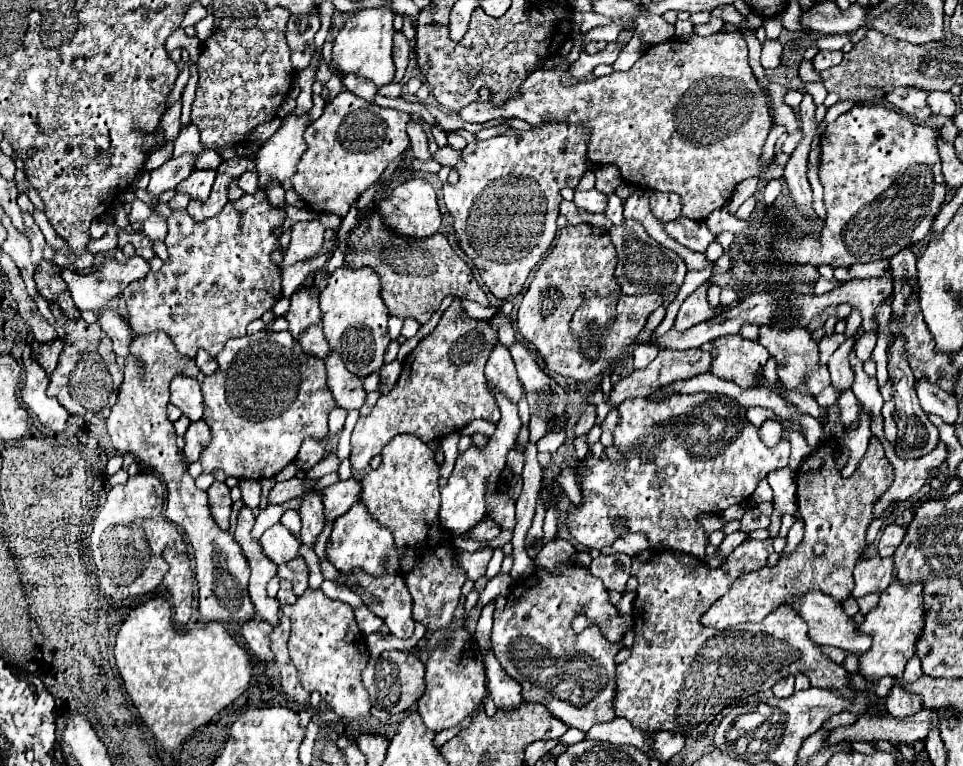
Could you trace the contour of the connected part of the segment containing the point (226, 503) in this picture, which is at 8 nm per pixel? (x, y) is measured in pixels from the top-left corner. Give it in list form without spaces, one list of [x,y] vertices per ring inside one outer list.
[[[214,482],[208,490],[210,510],[214,520],[222,530],[230,528],[230,512],[232,512],[232,500],[230,500],[230,488],[224,482]]]

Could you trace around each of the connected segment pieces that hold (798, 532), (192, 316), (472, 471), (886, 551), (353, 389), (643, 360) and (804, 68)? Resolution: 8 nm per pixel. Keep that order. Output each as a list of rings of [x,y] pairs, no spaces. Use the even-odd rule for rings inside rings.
[[[796,520],[794,526],[790,528],[790,532],[788,532],[786,546],[784,546],[784,550],[782,550],[780,556],[788,556],[788,554],[792,554],[792,552],[796,550],[796,546],[802,542],[802,534],[804,534],[804,522],[802,522],[802,520]]]
[[[262,190],[256,194],[244,194],[236,202],[228,202],[218,216],[206,218],[202,222],[192,220],[186,210],[172,212],[164,242],[168,248],[168,260],[164,260],[164,266],[158,272],[150,272],[144,282],[134,282],[122,292],[130,310],[128,324],[132,332],[142,336],[162,330],[166,336],[170,336],[176,350],[186,358],[194,358],[198,348],[204,348],[210,352],[210,356],[216,356],[230,338],[244,336],[246,326],[252,320],[262,318],[262,314],[272,310],[282,298],[280,268],[272,262],[270,254],[282,248],[280,236],[276,236],[274,230],[280,228],[284,220],[284,208],[272,206]]]
[[[486,384],[486,386],[494,394],[496,404],[502,412],[496,432],[490,436],[488,446],[484,450],[476,450],[474,446],[470,446],[462,456],[458,456],[456,466],[454,466],[446,486],[440,488],[440,494],[442,494],[440,524],[456,536],[464,534],[486,516],[486,494],[496,492],[500,472],[504,470],[504,464],[506,464],[506,454],[514,448],[514,442],[522,428],[522,422],[518,416],[518,406],[512,400],[508,400],[504,394],[500,396],[498,390],[492,388],[492,384]]]
[[[886,524],[882,528],[882,536],[880,536],[880,544],[878,544],[878,554],[884,558],[884,556],[894,556],[896,548],[902,544],[904,540],[904,534],[906,534],[906,528],[904,526],[898,526],[898,524]]]
[[[330,350],[328,356],[324,358],[324,364],[326,364],[328,384],[334,394],[336,406],[344,408],[344,410],[358,410],[366,400],[362,380],[358,380],[356,376],[350,376],[350,372],[342,364],[342,358],[338,356],[338,352]]]
[[[640,344],[634,348],[634,368],[646,368],[654,356],[658,354],[658,348],[654,344]]]
[[[804,60],[800,64],[800,70],[798,70],[802,82],[820,82],[820,76],[810,68],[810,60]]]

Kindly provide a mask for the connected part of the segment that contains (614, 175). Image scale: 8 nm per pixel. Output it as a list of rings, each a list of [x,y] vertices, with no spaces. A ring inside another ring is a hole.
[[[614,166],[596,168],[596,184],[594,184],[596,190],[600,190],[604,194],[610,194],[620,184],[622,184],[622,176],[618,176],[618,168],[614,168]]]

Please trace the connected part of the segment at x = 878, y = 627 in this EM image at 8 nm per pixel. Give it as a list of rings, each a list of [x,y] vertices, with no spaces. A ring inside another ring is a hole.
[[[896,576],[892,578],[890,586],[880,594],[878,606],[866,614],[864,624],[860,626],[862,634],[872,636],[872,648],[866,656],[860,656],[860,672],[864,678],[876,682],[882,676],[902,678],[908,660],[916,654],[916,642],[924,630],[924,592],[922,582],[902,584]]]

